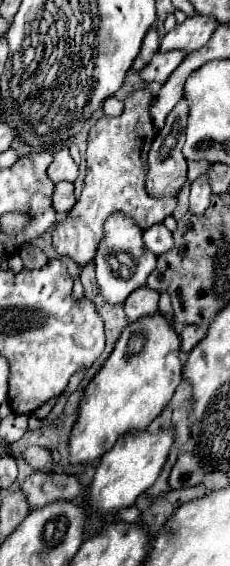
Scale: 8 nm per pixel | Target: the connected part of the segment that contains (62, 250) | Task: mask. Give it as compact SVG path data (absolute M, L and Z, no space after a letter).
M137 90L125 100L125 110L119 118L103 116L89 132L87 140L87 174L85 188L67 214L53 230L53 248L59 256L69 256L79 268L95 262L97 246L103 240L103 224L113 212L121 212L131 218L141 230L161 224L175 208L175 198L151 198L145 192L147 176L147 154L151 142L155 140L153 126L149 122L149 102L153 94L147 90Z

